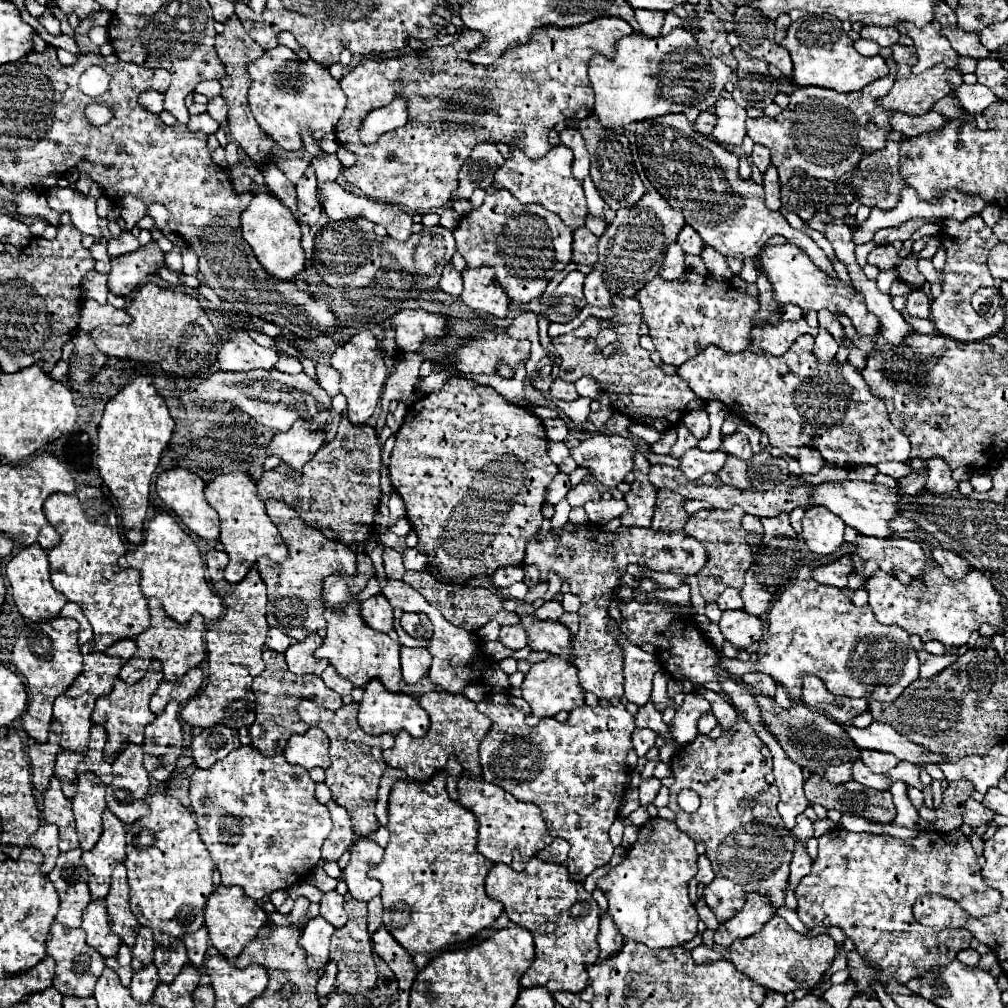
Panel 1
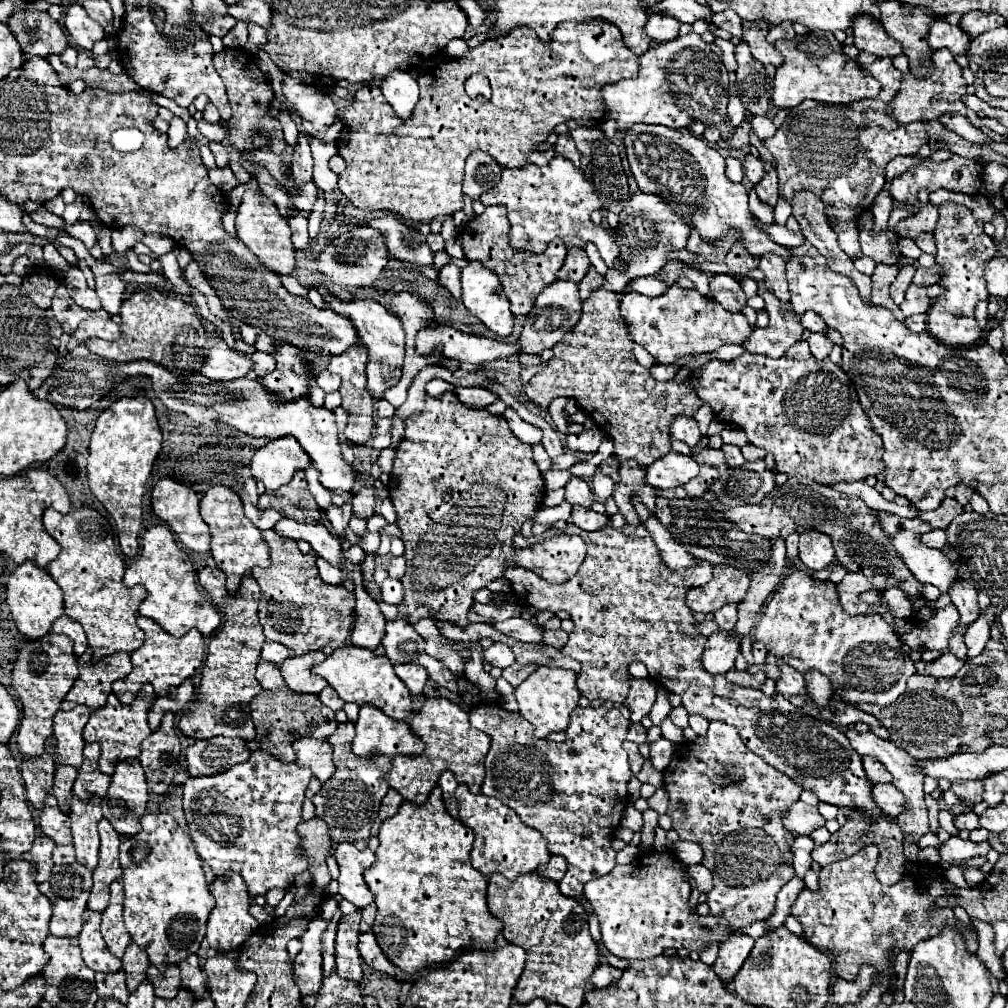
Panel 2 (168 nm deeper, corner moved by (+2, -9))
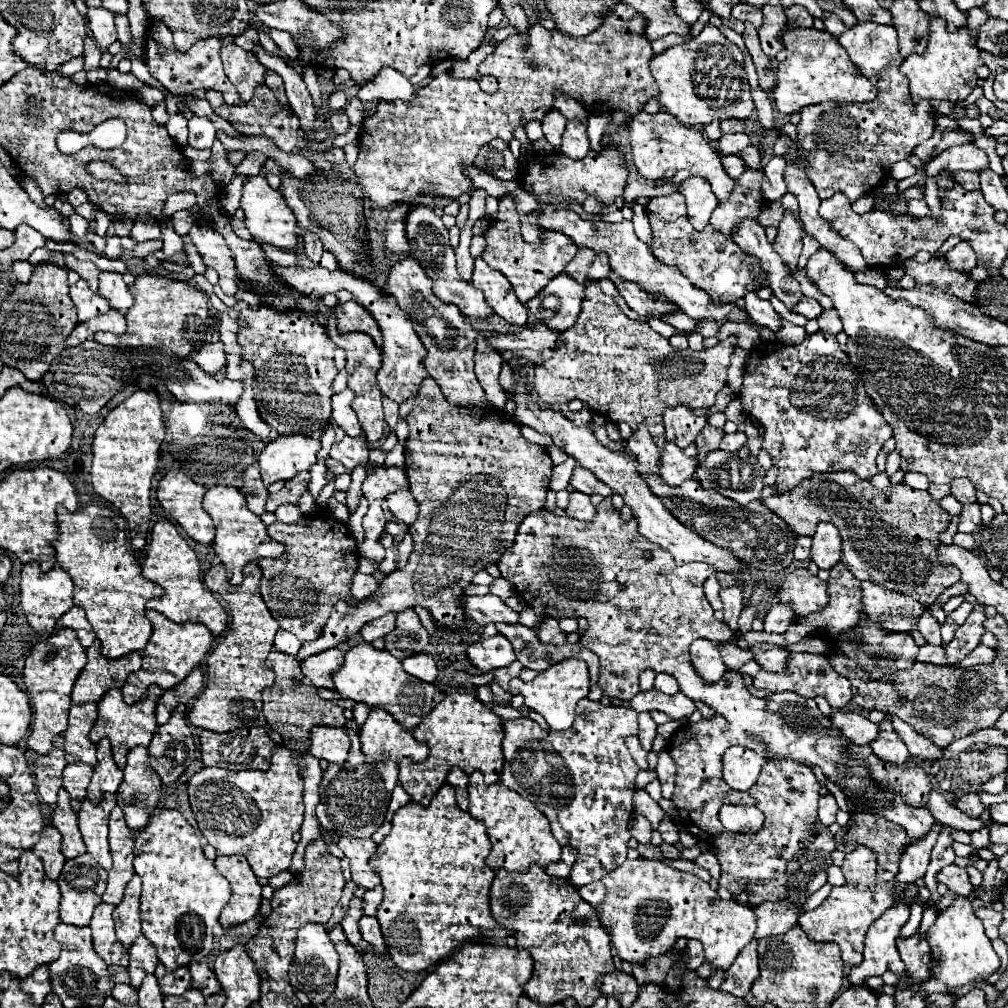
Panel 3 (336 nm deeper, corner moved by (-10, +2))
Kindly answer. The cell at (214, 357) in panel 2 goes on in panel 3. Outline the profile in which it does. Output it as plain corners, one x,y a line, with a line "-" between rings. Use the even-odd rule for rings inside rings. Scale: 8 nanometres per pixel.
210,343
202,345
198,353
192,355
192,359
206,371
206,373
218,373
226,369
226,353
224,353
224,343

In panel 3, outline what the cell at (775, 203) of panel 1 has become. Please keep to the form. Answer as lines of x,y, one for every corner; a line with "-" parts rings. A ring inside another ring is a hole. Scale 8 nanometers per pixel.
772,157
764,165
764,183
762,183
762,193
768,201
776,201
786,193
786,181
784,181
784,167
786,159
784,157

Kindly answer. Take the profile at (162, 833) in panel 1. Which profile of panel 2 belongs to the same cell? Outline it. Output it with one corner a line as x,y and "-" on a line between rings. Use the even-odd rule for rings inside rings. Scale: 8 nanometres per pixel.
148,812
140,818
140,824
142,830
136,836
124,838
120,846
126,892
124,922
134,940
122,956
128,992
146,980
146,968
150,964
164,970
170,964
178,964
186,954
196,954
204,940
206,920
214,908
214,896
208,890
202,860
196,854
192,838
180,830
170,814

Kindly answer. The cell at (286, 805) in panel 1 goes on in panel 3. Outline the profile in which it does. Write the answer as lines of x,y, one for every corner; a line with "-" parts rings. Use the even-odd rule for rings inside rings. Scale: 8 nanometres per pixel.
276,745
270,759
272,767
268,771
248,769
248,771
228,771
220,767
204,767
188,781
188,795
194,817
206,841
218,851
218,855
244,855
256,877
274,877
282,871
290,869
292,855
296,851
296,843
292,839
294,833
300,831
304,819
304,767
298,765
296,753
284,745

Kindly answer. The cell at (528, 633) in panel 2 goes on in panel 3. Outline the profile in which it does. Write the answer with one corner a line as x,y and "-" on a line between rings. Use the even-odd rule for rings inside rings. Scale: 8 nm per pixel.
484,595
484,597
466,597
466,617
480,623
518,623
520,613
510,609
500,597

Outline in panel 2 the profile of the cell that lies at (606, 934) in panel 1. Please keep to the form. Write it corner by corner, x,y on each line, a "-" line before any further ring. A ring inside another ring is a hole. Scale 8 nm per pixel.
600,964
600,966
594,970
594,974
592,974
592,984
594,984
594,988
604,988
604,986
608,986
608,984
612,984
612,982
618,982
620,976
622,976
622,972
620,972
618,968

